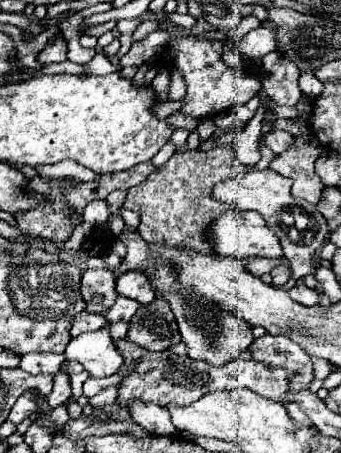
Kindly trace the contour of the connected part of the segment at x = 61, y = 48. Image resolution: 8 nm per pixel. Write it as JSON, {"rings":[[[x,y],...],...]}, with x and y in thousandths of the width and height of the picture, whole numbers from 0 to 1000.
{"rings":[[[173,77],[161,95],[138,95],[135,108],[109,124],[109,130],[123,143],[173,139],[196,132],[196,95],[191,84]]]}

